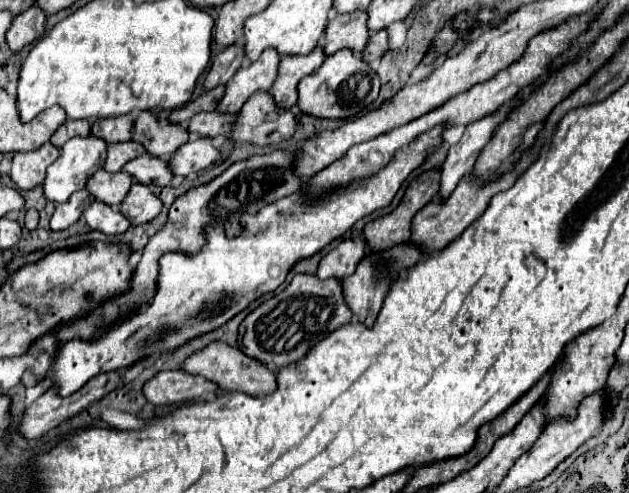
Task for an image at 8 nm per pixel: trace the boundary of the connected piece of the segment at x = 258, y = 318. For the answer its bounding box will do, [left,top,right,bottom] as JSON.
[238,273,352,367]

